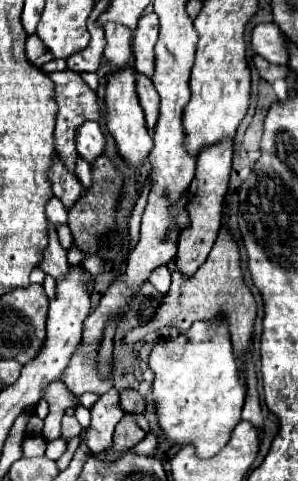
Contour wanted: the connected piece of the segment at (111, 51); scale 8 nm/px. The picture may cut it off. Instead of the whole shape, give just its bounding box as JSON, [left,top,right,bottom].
[103,23,131,69]

